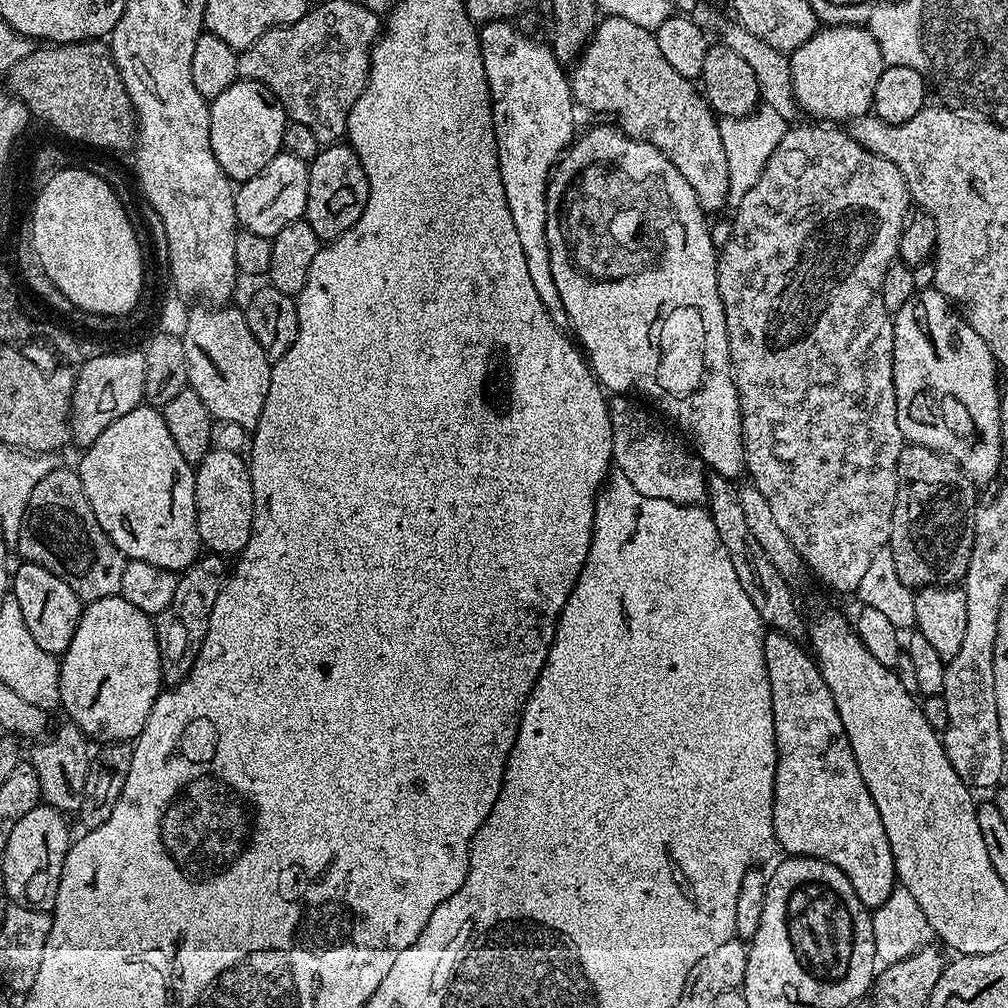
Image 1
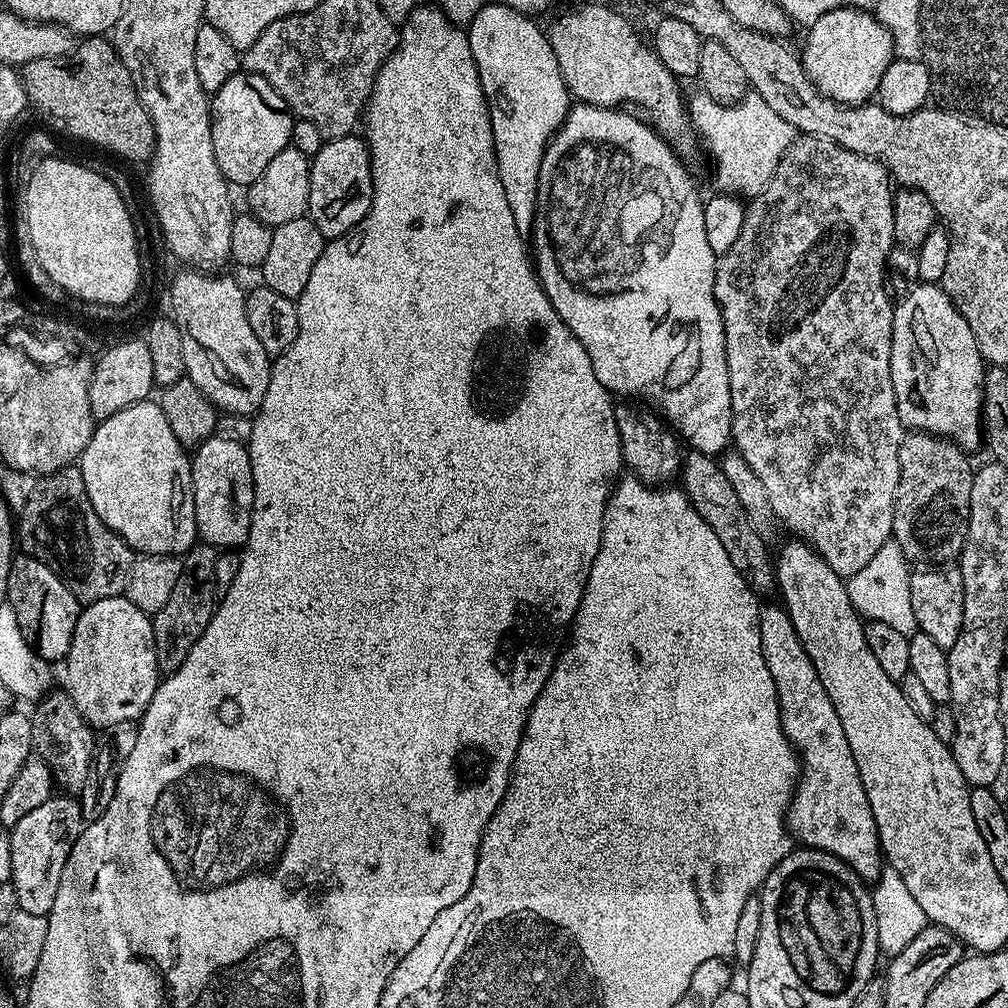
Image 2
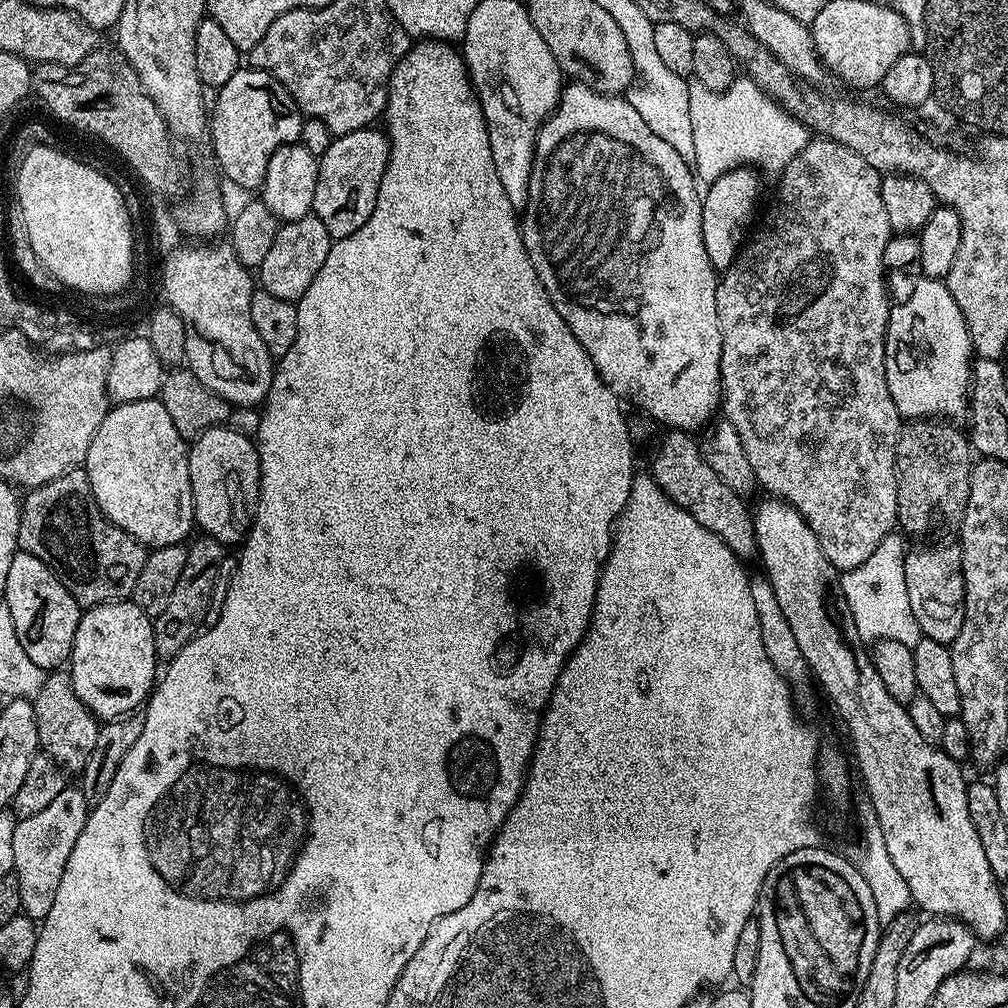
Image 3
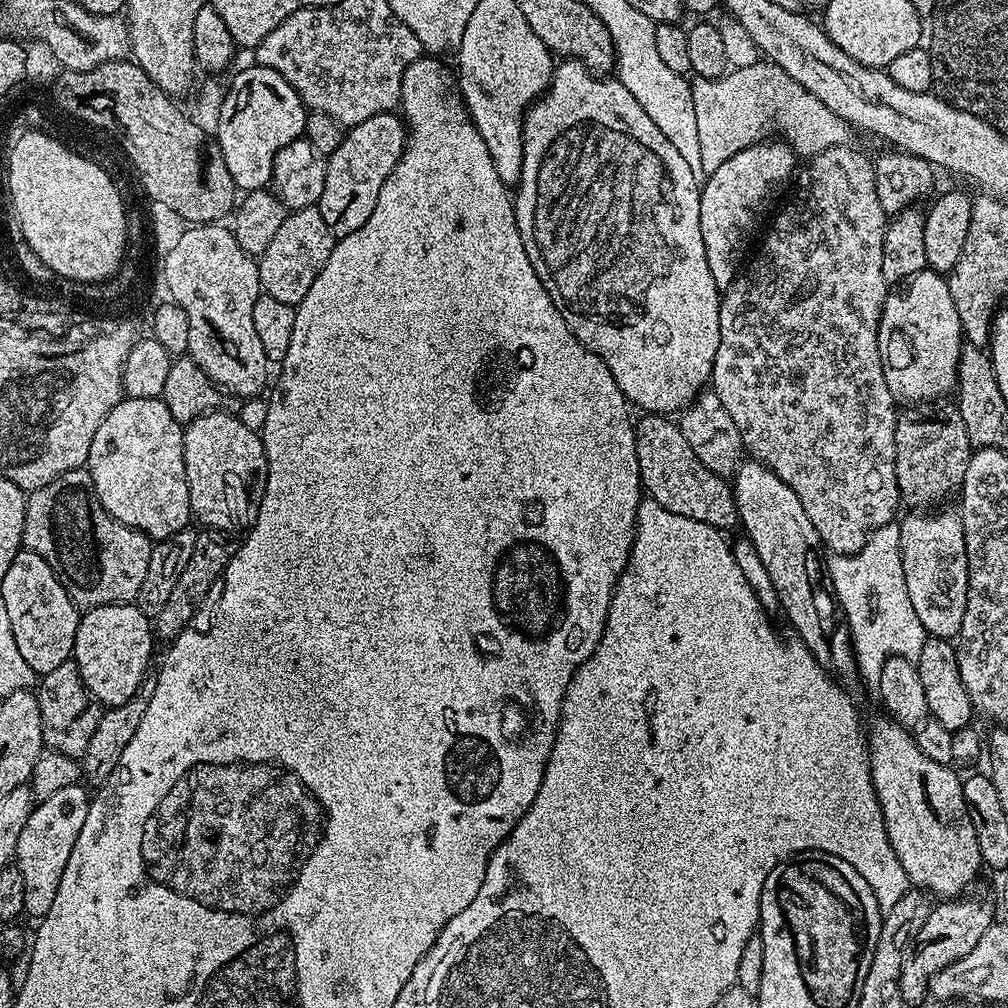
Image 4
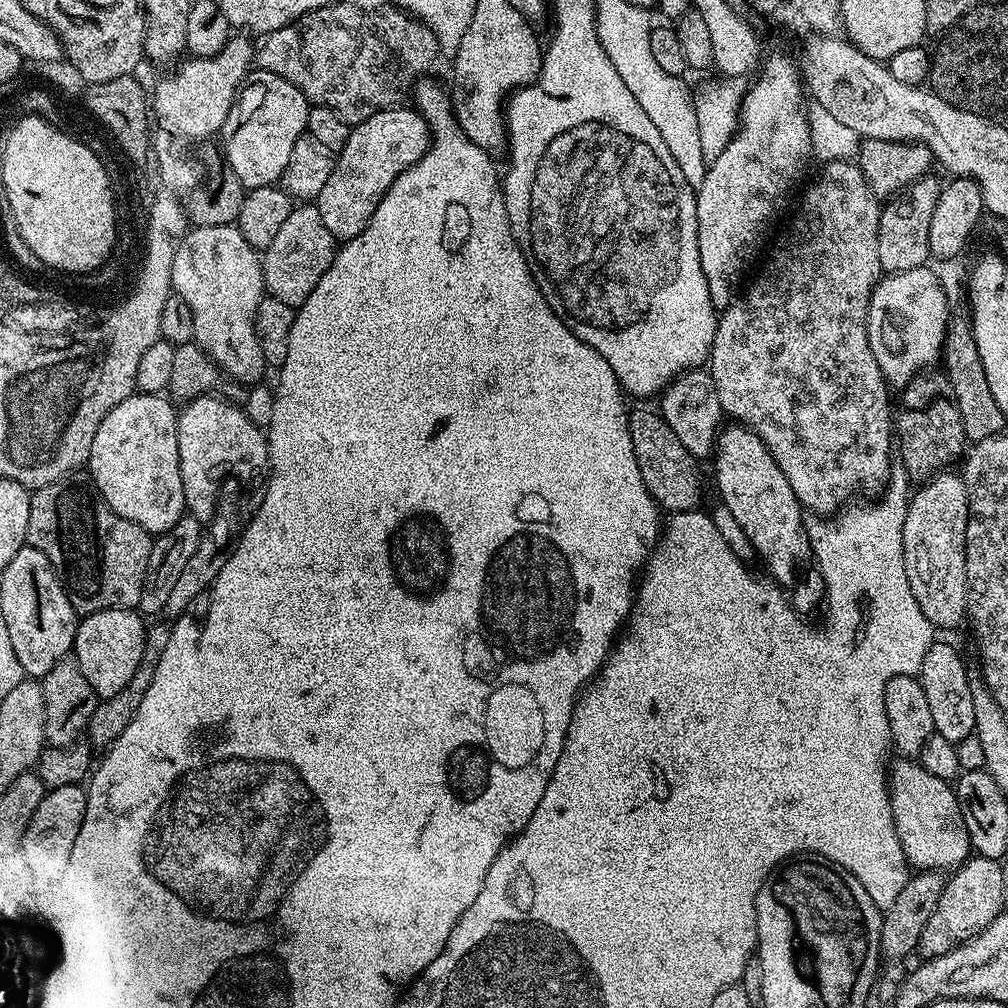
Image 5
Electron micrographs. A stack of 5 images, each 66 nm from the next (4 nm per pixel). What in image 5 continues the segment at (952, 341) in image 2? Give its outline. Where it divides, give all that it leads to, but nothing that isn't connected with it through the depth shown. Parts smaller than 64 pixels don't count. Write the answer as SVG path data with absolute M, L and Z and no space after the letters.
M931 267L902 270L885 275L876 281L876 289L872 292L868 307L868 337L870 350L874 350L874 358L878 358L878 366L884 379L889 385L908 385L911 380L925 370L931 369L932 364L941 359L944 350L944 339L948 333L948 296L940 285L940 280L931 272Z

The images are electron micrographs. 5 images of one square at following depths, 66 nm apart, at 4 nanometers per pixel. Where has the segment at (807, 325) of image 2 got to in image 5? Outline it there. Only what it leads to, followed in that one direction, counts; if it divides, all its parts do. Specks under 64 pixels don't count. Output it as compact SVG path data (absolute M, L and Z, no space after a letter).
M829 160L821 168L824 169L821 170L820 177L805 190L792 225L781 234L776 249L769 254L764 269L756 276L756 281L748 289L745 287L742 294L737 295L736 299L719 313L710 353L710 371L714 378L714 386L718 390L718 402L724 407L725 413L733 421L758 434L758 438L762 438L774 462L782 466L782 474L786 474L790 490L794 490L800 507L817 517L828 518L839 513L853 499L851 496L855 492L883 493L894 467L894 407L892 408L891 402L888 401L890 385L878 366L878 358L874 358L874 350L870 350L868 337L870 298L876 289L876 281L882 276L878 262L878 222L882 204L881 201L876 201L879 200L877 193L870 190L859 163L852 160Z

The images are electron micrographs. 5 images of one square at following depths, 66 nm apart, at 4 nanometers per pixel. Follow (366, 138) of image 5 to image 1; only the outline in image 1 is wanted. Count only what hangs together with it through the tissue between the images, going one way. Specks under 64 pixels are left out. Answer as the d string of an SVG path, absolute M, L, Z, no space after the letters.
M344 142L321 147L319 154L308 164L308 193L303 215L314 234L327 242L350 230L350 226L362 218L367 197L366 170L362 170L362 162L356 151Z

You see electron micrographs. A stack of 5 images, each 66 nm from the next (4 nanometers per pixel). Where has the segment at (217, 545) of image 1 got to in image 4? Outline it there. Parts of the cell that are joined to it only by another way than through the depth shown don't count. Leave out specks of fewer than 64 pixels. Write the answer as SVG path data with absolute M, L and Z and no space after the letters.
M228 410L211 412L190 421L184 428L186 482L193 517L200 519L205 529L220 534L243 533L252 527L258 518L268 473L261 433L242 426L239 415L230 413Z

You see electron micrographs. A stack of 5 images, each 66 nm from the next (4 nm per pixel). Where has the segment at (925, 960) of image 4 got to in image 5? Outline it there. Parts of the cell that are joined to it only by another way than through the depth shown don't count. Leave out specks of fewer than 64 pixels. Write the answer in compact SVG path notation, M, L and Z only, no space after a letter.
M973 855L964 861L947 877L942 894L938 898L938 907L930 914L930 922L922 930L920 947L921 957L941 956L977 936L994 918L1005 911L1006 898L1002 894L1002 870L1000 861L985 856Z

